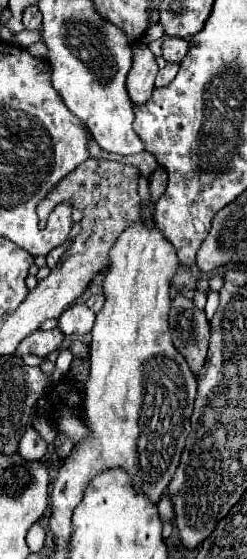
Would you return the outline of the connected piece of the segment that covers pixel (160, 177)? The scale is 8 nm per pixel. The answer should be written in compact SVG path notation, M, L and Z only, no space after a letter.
M158 168L152 178L150 178L150 194L152 194L152 206L156 204L156 200L162 196L162 192L166 190L166 172L164 168Z

